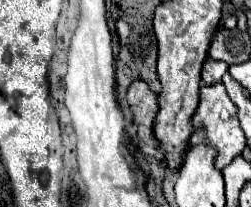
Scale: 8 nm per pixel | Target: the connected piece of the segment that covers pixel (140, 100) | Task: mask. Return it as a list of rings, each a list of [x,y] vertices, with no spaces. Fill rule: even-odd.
[[[135,79],[129,89],[127,89],[127,103],[133,113],[133,123],[137,127],[137,137],[151,145],[157,147],[157,139],[153,137],[153,121],[157,115],[157,95],[149,89],[149,85],[143,79]]]

